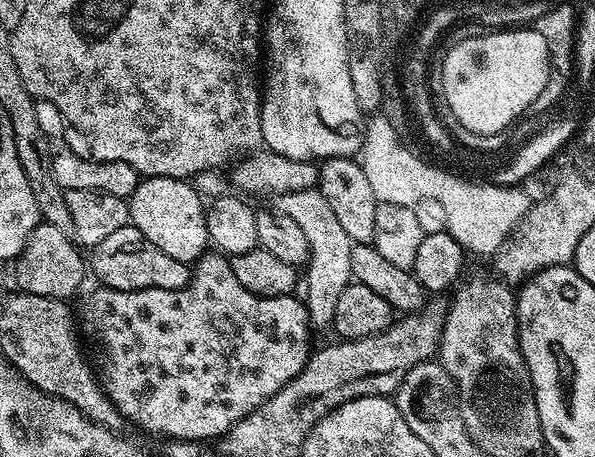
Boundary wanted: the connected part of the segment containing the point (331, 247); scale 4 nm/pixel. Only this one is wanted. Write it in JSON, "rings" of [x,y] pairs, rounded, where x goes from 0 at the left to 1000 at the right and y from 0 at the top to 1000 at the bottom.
{"rings":[[[534,414],[509,420],[481,420],[467,429],[459,444],[461,460],[486,475],[508,505],[513,527],[519,527],[523,562],[513,578],[516,593],[516,691],[524,718],[555,718],[563,702],[566,659],[573,659],[573,639],[593,617],[590,608],[590,545],[593,530],[580,510],[578,497],[565,481],[558,455]]]}

